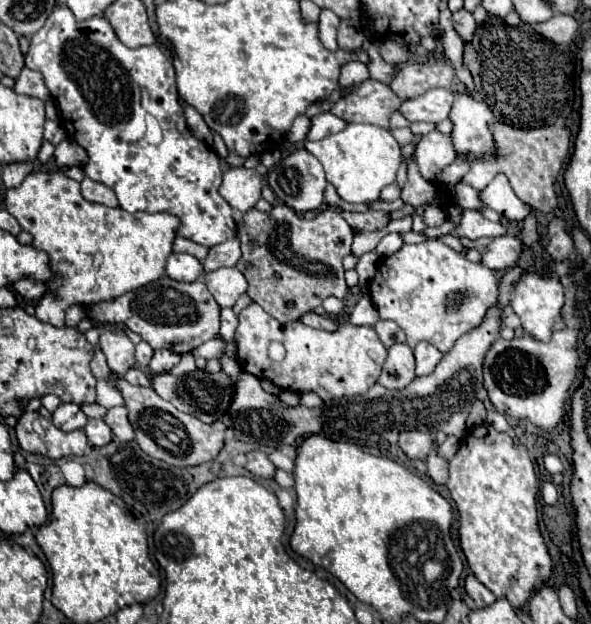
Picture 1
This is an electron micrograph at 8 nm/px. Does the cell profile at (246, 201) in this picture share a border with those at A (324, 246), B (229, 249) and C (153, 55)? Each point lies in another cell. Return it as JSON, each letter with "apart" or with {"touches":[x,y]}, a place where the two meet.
{"A":{"touches":[247,210]},"B":"apart","C":{"touches":[222,195]}}

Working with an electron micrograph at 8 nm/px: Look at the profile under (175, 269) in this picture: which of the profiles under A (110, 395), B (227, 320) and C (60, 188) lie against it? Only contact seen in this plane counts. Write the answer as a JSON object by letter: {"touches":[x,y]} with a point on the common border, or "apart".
{"A":"apart","B":"apart","C":{"touches":[166,263]}}

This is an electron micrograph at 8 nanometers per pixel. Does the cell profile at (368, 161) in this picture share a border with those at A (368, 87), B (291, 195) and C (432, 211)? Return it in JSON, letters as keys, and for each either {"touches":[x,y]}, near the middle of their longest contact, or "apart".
{"A":{"touches":[368,123]},"B":{"touches":[317,159]},"C":"apart"}

